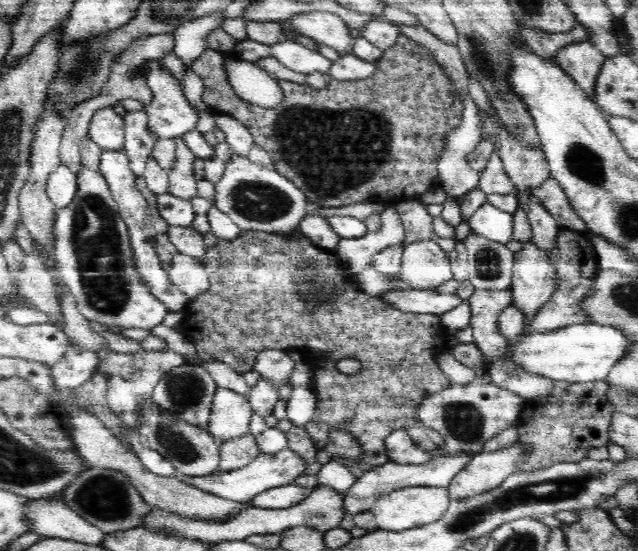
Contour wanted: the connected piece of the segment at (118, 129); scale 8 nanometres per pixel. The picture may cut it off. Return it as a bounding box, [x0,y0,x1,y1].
[88,106,125,151]

